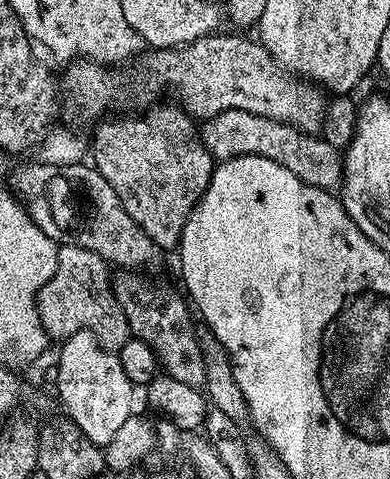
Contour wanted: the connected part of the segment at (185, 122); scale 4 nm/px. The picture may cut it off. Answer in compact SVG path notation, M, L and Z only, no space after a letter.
M160 103L152 104L150 108L143 111L140 117L108 116L106 119L100 120L98 124L96 124L100 125L96 127L95 134L92 135L91 141L89 137L89 161L93 168L105 179L105 183L109 183L109 187L113 187L113 191L116 192L117 199L121 201L121 207L125 209L129 215L129 219L133 219L133 223L137 223L137 227L141 227L141 231L145 231L145 235L149 235L149 239L153 239L153 243L159 246L160 250L167 251L167 249L174 250L176 246L178 246L179 240L181 239L181 231L185 227L185 223L189 219L193 207L201 199L201 195L207 189L209 179L213 175L217 161L216 158L212 157L202 140L197 139L196 122L182 107L175 103L170 103L171 105L159 104Z

